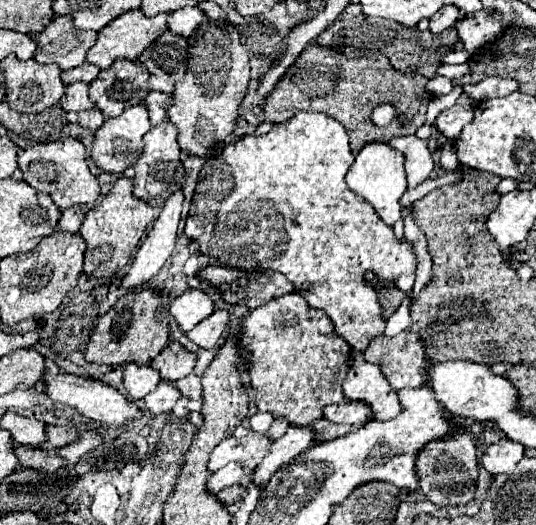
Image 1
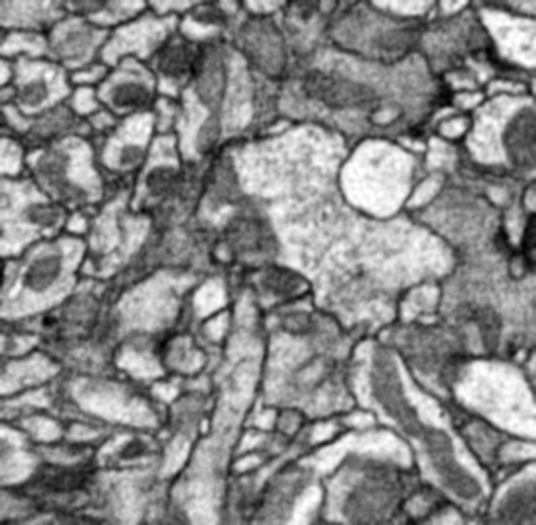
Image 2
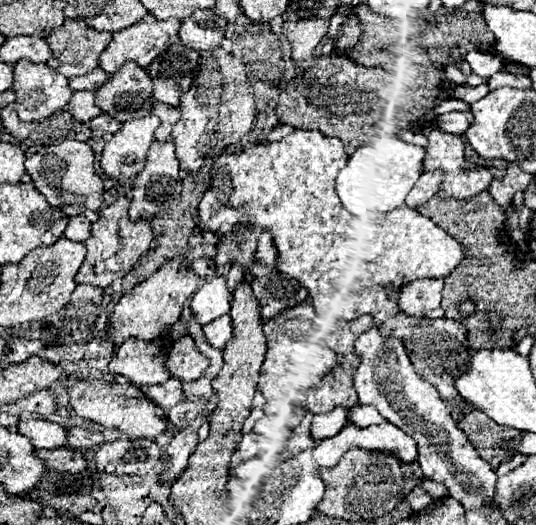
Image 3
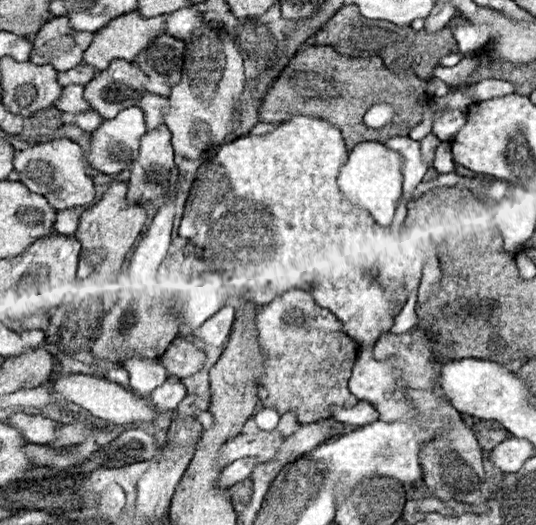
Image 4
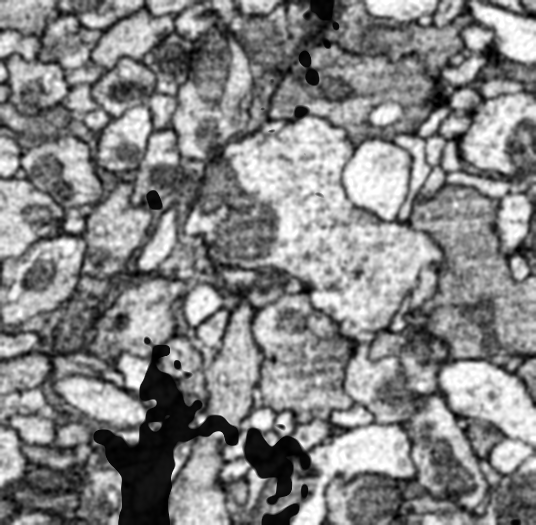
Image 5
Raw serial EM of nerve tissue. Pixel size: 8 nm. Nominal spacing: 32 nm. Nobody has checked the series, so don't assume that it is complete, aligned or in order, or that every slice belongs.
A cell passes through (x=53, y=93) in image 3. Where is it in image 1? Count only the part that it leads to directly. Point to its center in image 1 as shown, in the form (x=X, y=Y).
(x=31, y=87)

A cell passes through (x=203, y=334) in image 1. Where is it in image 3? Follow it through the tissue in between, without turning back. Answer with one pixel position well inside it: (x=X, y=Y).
(x=217, y=332)

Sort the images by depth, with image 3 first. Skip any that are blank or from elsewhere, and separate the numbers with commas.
3, 2, 5, 4, 1

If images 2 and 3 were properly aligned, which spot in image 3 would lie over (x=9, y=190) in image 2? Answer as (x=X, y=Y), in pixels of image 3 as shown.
(x=7, y=196)

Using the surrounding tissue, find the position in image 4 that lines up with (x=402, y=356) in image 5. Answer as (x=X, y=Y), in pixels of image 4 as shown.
(x=408, y=355)

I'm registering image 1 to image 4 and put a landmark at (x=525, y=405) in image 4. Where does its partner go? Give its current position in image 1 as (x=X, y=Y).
(x=519, y=406)

